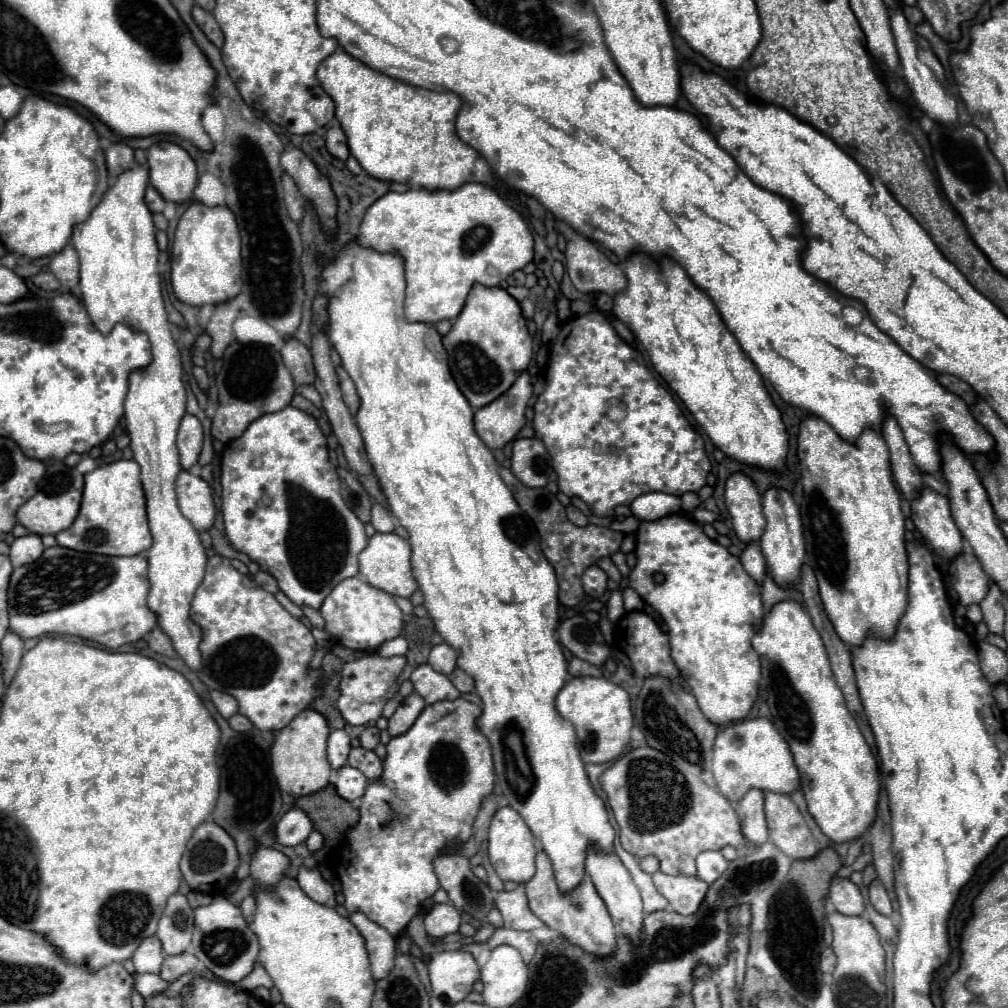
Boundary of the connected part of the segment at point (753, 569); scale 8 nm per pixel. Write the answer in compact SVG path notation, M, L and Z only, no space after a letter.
M754 540L752 544L746 546L746 550L740 556L740 562L744 566L744 570L760 584L764 580L766 574L766 564L764 564L764 556L760 552L760 544Z

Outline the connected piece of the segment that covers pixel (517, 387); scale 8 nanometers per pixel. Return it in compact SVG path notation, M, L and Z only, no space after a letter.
M522 372L512 388L492 404L478 408L474 414L476 434L490 450L504 448L526 424L526 406L532 396L530 374Z

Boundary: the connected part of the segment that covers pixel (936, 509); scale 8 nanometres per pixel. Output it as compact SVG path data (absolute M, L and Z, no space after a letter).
M922 486L910 506L914 526L938 554L954 558L962 552L962 534L954 524L946 496Z

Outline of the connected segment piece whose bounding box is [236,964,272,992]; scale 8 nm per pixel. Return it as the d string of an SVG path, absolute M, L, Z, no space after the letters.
M256 964L256 966L252 968L252 972L250 972L244 980L240 980L240 982L236 984L236 988L246 990L246 992L252 992L254 988L260 988L260 986L272 988L272 978L268 976L268 972L266 972L260 964Z

